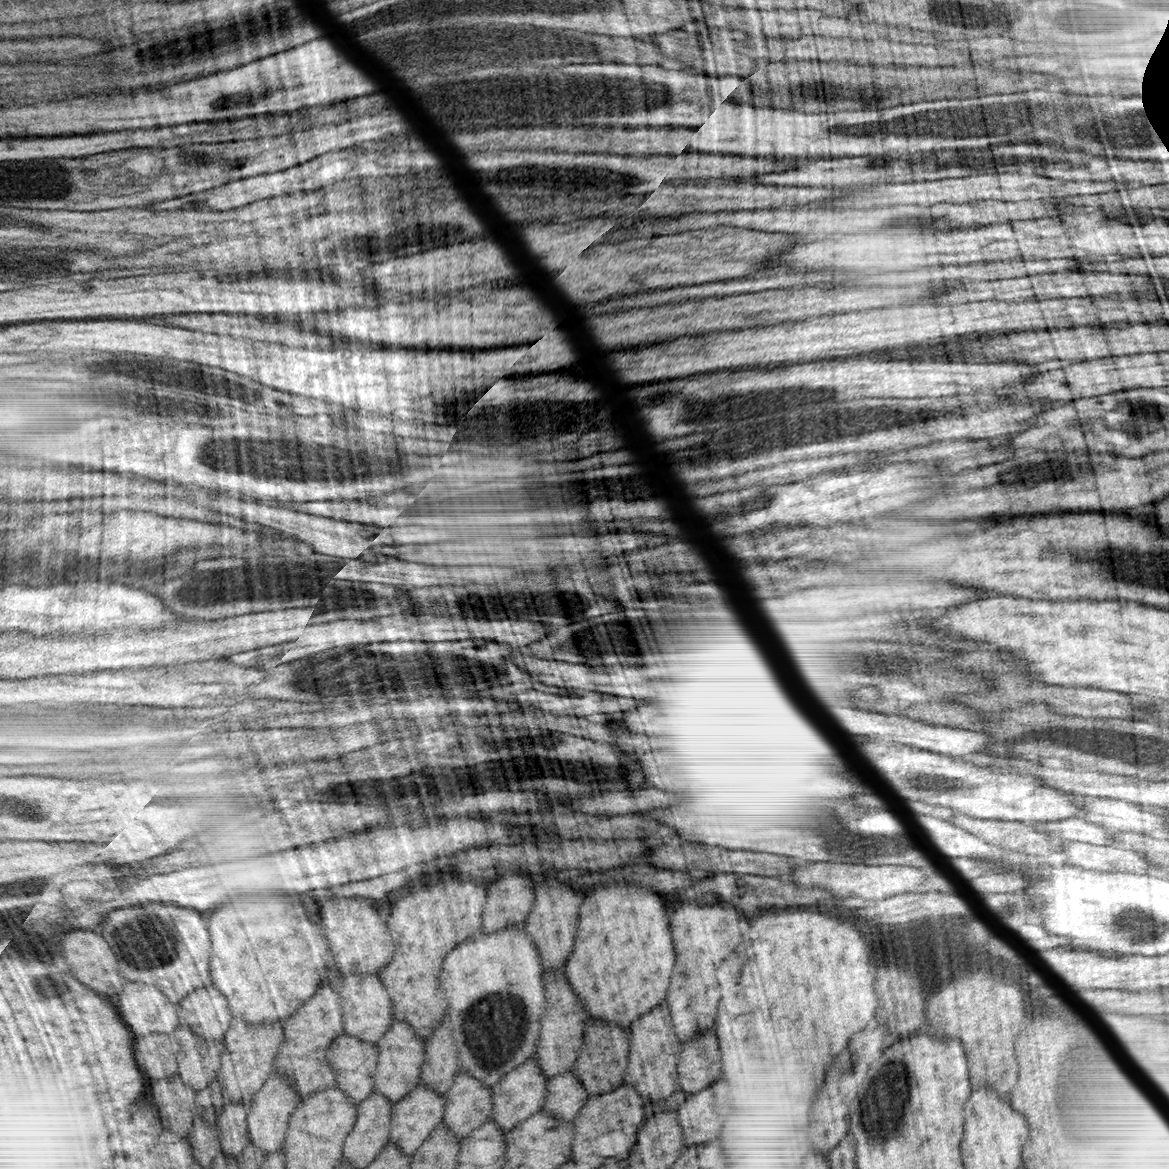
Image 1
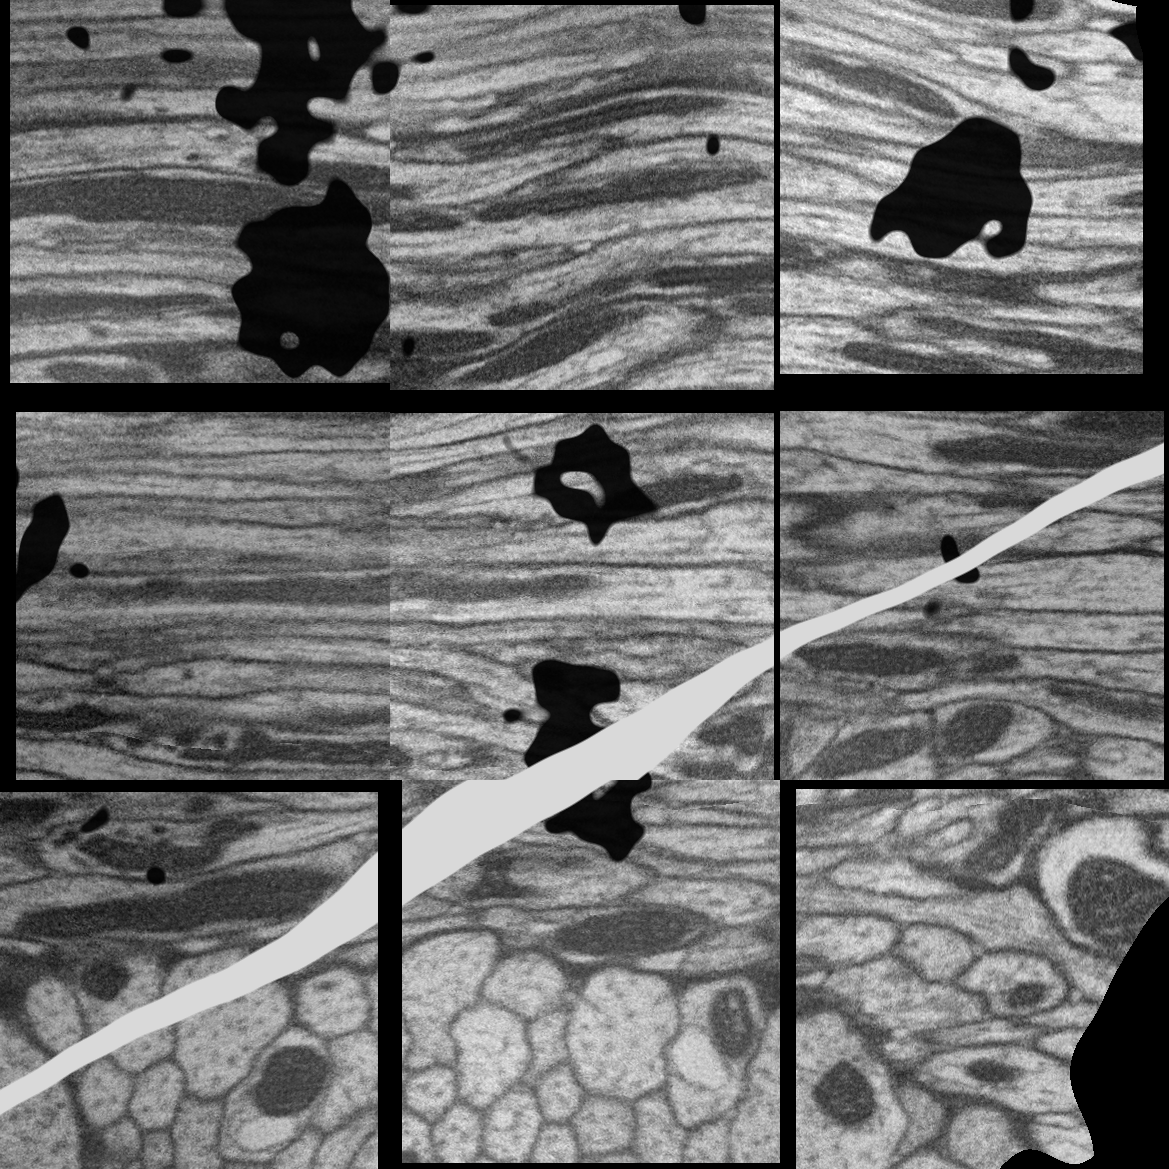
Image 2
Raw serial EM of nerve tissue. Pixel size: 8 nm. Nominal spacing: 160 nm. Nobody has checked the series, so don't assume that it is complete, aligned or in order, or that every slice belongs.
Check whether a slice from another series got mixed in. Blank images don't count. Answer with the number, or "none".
none

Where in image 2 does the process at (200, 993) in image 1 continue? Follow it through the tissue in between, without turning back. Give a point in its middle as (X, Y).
(158, 1089)

